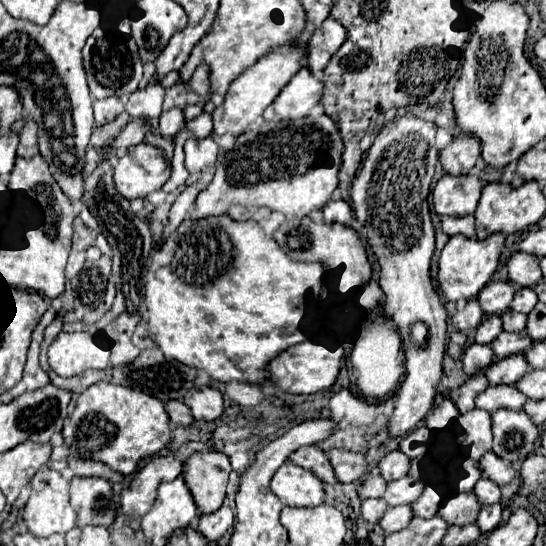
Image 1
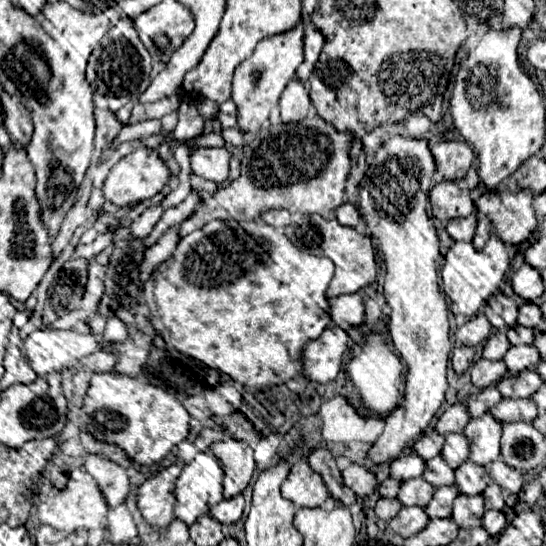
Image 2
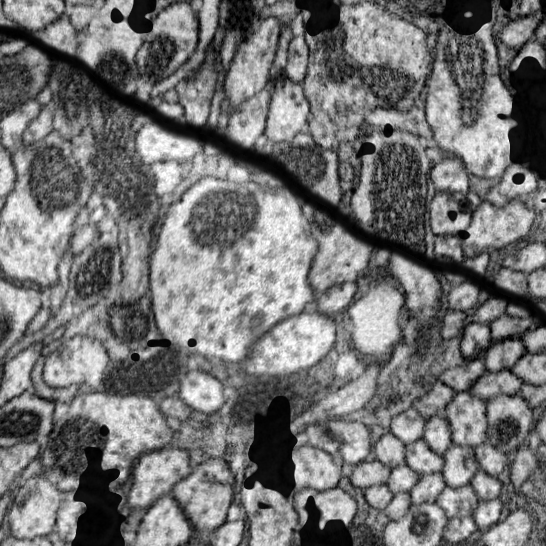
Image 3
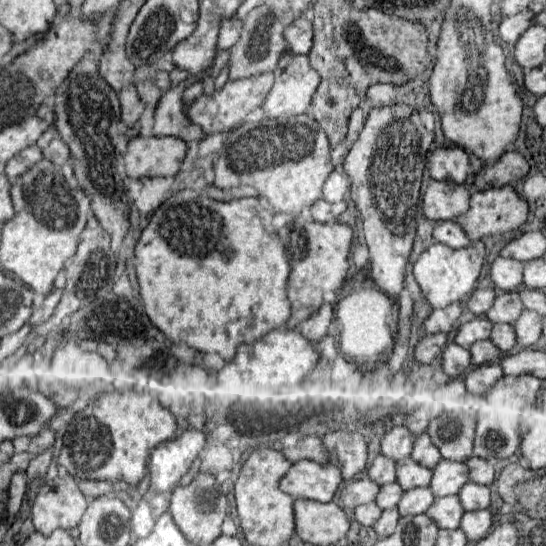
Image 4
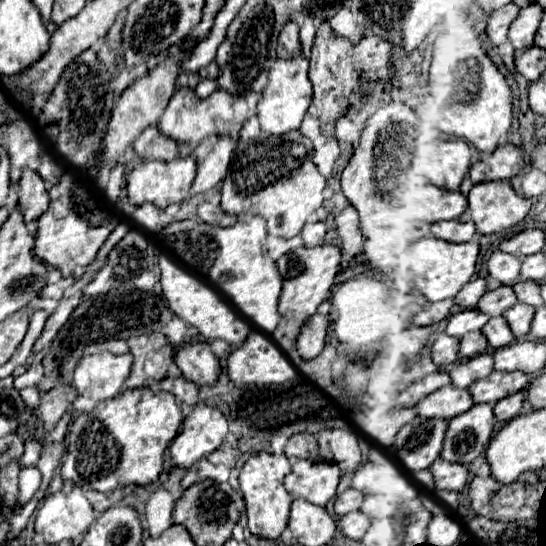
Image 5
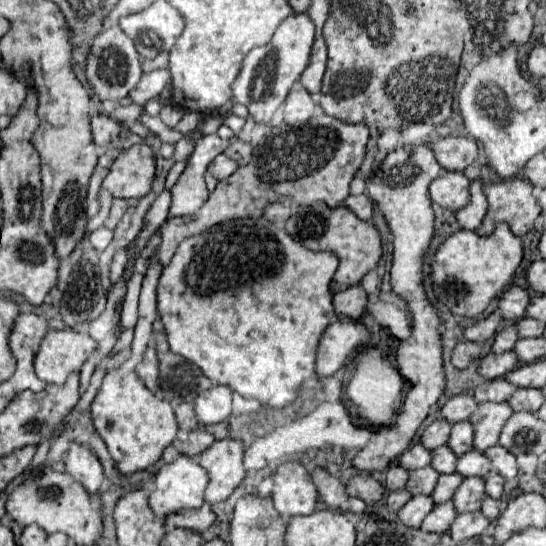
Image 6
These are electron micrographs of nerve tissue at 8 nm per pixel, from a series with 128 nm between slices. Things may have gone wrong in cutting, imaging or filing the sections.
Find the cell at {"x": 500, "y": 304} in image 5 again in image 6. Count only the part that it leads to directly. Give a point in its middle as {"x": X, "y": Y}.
{"x": 542, "y": 307}

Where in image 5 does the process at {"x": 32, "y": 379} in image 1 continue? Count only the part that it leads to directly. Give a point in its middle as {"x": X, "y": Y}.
{"x": 31, "y": 378}

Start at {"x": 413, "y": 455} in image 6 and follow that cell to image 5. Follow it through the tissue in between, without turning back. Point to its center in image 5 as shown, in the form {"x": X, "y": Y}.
{"x": 371, "y": 479}

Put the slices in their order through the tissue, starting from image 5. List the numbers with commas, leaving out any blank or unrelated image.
5, 4, 3, 1, 2, 6

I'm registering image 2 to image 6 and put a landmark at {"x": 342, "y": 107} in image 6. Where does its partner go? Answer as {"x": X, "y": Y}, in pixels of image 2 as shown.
{"x": 335, "y": 105}

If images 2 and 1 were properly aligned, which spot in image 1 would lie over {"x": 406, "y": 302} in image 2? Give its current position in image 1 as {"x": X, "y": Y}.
{"x": 407, "y": 296}

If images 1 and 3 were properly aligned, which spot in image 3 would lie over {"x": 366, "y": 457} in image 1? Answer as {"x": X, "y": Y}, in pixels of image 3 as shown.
{"x": 374, "y": 438}

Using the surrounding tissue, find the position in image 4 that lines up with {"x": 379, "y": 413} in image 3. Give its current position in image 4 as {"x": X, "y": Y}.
{"x": 380, "y": 431}

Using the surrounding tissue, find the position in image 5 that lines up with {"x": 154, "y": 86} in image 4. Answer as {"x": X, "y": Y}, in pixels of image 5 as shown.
{"x": 154, "y": 94}

